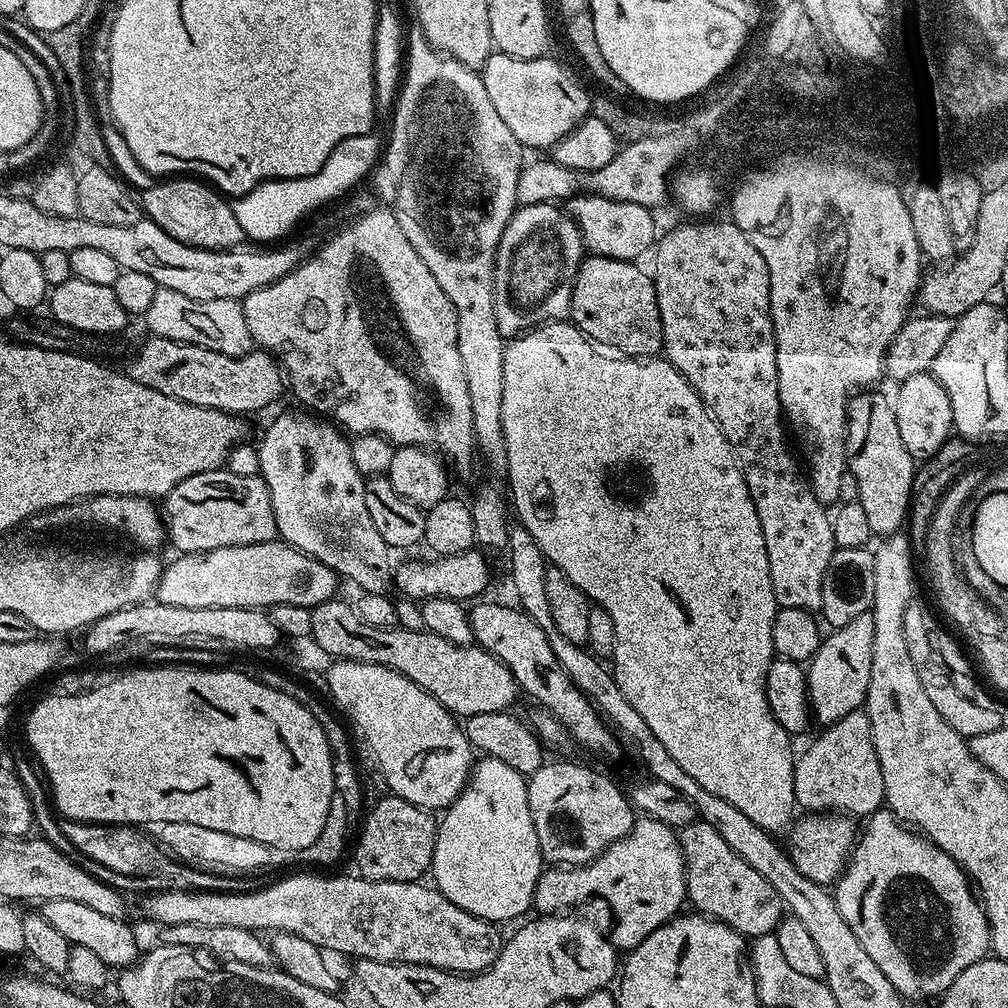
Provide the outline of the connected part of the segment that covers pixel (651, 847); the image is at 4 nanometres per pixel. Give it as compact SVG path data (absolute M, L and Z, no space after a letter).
M641 815L633 823L632 828L620 840L608 845L604 852L596 857L591 864L583 866L552 866L541 871L540 881L532 896L535 911L540 914L560 914L572 910L575 904L584 904L597 896L612 907L616 915L616 929L610 932L612 945L618 950L631 950L639 946L643 940L650 938L654 930L668 923L673 916L685 907L686 874L684 873L684 855L680 849L680 838L677 829L666 826L654 818Z

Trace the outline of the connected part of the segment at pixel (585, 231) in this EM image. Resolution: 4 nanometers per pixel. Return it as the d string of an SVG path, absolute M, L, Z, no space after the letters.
M581 194L567 201L566 208L580 227L585 249L593 256L636 262L648 247L648 251L653 247L658 236L656 220L652 217L655 216L653 209L643 208L634 202L618 202L605 196Z

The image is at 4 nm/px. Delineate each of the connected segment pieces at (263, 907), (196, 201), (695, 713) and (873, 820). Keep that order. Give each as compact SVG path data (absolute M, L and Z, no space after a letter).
M351 874L352 876L288 876L285 880L280 880L277 884L272 884L269 888L260 888L257 892L227 892L221 890L218 892L197 892L195 890L185 890L175 886L168 886L165 892L152 892L144 901L141 902L140 908L144 911L144 916L148 920L157 920L160 926L169 928L170 926L242 926L243 928L251 928L253 930L261 930L260 928L268 928L269 933L274 932L289 932L296 934L302 938L306 938L306 942L314 942L314 946L318 946L321 950L327 950L329 953L341 952L344 956L352 956L351 958L359 958L362 960L373 960L374 962L386 962L387 964L421 964L422 966L430 966L431 968L441 968L447 972L458 972L461 974L475 974L484 972L498 958L502 936L496 933L497 925L495 923L478 918L474 914L470 914L466 910L462 910L462 906L454 906L454 902L450 902L450 898L446 898L434 886L428 888L424 882L390 882L389 880L366 880L359 874Z
M172 178L167 182L156 183L160 184L146 189L144 196L142 195L142 212L147 219L154 221L162 230L166 230L170 238L183 244L191 244L193 248L213 250L231 250L236 244L245 243L246 237L242 226L227 219L220 220L219 210L204 204L209 189L203 183L192 178Z
M549 322L507 341L502 366L502 430L506 438L506 484L510 489L511 507L515 515L516 512L520 515L519 523L534 538L545 561L557 568L595 607L610 614L616 639L610 671L626 702L642 714L654 738L666 746L670 758L674 758L674 762L678 762L678 766L682 766L682 770L686 770L702 790L710 790L710 794L718 794L718 798L742 810L742 814L746 814L746 818L750 818L750 822L763 832L783 833L798 812L794 794L796 756L792 752L793 737L780 725L778 718L774 718L766 698L766 678L775 653L771 635L778 611L766 554L766 538L762 534L758 510L754 510L750 498L744 471L736 459L736 451L730 446L726 434L722 434L720 424L712 417L702 398L666 358L629 358L609 354L589 340L575 324Z
M881 806L871 816L867 817L865 826L859 833L856 847L852 849L852 855L844 868L839 880L834 885L834 895L837 902L838 910L841 911L842 918L846 920L846 925L854 932L855 938L862 944L866 953L874 958L874 963L886 974L894 990L897 991L905 1001L911 1000L928 1000L939 997L966 970L966 966L974 966L974 962L985 959L989 955L992 943L990 942L990 930L988 929L988 919L984 913L984 905L980 903L973 885L970 883L964 869L950 854L946 854L942 849L936 847L931 840L923 835L917 834L911 827L905 826L886 806Z

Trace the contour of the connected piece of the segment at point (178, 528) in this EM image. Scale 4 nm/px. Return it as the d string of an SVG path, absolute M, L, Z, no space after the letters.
M224 468L212 472L194 474L174 486L162 500L162 519L167 543L173 544L177 553L209 552L226 546L250 546L267 540L275 541L276 530L274 510L271 506L270 490L261 475L243 477Z

